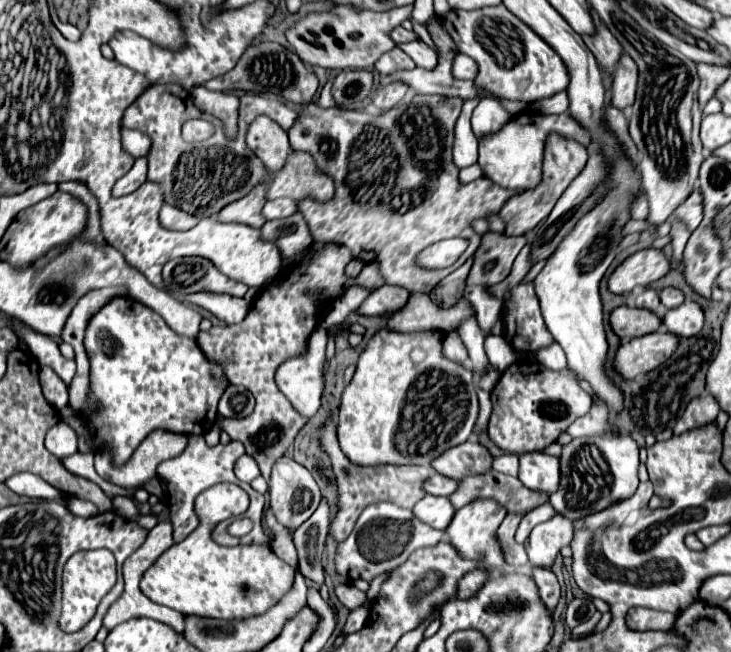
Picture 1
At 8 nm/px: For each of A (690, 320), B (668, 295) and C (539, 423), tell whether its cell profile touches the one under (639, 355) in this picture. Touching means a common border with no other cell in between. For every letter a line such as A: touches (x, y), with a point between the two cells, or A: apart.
A: touches (672, 333)
B: apart
C: apart

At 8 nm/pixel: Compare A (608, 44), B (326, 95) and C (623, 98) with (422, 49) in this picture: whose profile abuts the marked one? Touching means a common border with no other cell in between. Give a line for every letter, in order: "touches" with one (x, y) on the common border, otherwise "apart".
A: apart
B: apart
C: apart

